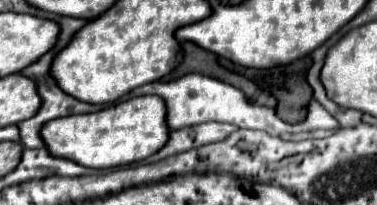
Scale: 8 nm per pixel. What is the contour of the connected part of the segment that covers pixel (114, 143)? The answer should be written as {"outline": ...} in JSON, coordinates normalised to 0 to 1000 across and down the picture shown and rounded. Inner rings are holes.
{"outline":[[[414,463],[350,473],[255,551],[154,571],[106,629],[106,668],[122,698],[122,727],[133,727],[133,756],[186,776],[223,815],[286,824],[340,805],[387,776],[446,688],[451,639],[440,620],[435,541],[440,522],[430,522],[430,483]]]}

